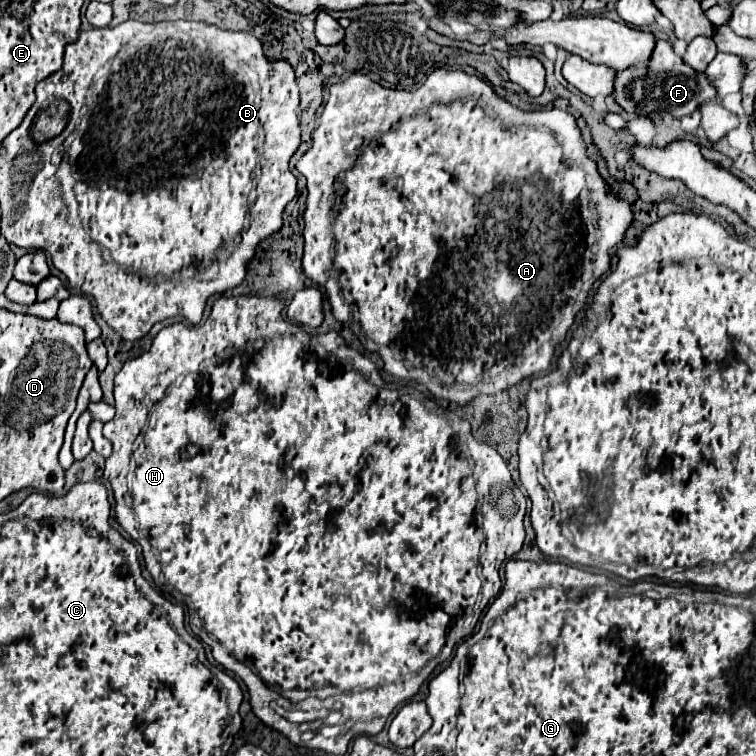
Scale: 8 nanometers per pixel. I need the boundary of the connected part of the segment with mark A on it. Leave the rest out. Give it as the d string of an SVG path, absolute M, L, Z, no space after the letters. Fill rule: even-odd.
M436 68L428 76L428 80L416 90L384 88L378 82L372 82L366 74L352 72L342 84L330 86L328 94L330 96L320 116L320 124L312 134L312 146L296 162L296 170L306 178L306 188L308 188L306 210L302 216L304 218L302 270L306 278L326 288L324 296L332 306L334 318L358 330L363 344L368 340L370 344L376 346L376 352L383 360L387 374L403 380L408 379L409 368L416 370L414 378L424 382L435 398L454 402L458 406L466 406L476 396L502 392L528 376L546 372L552 364L556 346L566 338L566 332L572 326L578 310L584 308L590 288L602 274L610 270L610 248L614 248L618 242L624 240L626 230L632 226L632 220L634 220L632 204L626 198L622 198L618 192L612 192L612 188L600 176L598 164L592 158L588 158L586 144L584 144L576 118L558 108L522 112L508 100L500 98L494 92L494 88L486 84L484 80L480 80L478 76L470 76L462 70L444 70L444 68ZM310 166L320 166L320 170L324 170L324 176L322 172L312 172ZM340 174L344 174L344 180L342 180L344 194L342 194L342 204L338 206L340 210L336 212L332 222L330 212L334 206L334 190L338 188L336 184L340 180L336 176ZM606 246L608 246L608 256L598 258L598 266L594 272L594 262L596 262L594 248L606 248ZM498 276L500 276L500 302L496 298L496 288L494 288Z

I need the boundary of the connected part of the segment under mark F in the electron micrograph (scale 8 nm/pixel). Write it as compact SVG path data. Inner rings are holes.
M668 40L656 42L652 60L646 70L648 72L626 72L624 70L616 74L616 82L614 82L616 102L630 114L638 114L646 118L664 118L664 116L682 118L686 114L692 114L704 102L710 102L716 98L716 90L712 90L708 76L684 64L684 60L678 54L674 54Z

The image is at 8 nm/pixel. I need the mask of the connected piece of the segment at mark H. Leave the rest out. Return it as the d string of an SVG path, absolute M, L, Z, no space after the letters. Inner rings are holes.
M222 296L214 302L212 314L204 324L170 324L158 332L148 352L124 362L122 370L114 378L116 416L104 424L104 436L114 446L112 456L106 460L104 478L110 482L114 490L116 520L128 532L128 536L142 546L144 562L148 572L152 574L154 584L166 596L184 602L192 612L196 610L204 628L204 634L200 634L200 638L208 646L212 646L216 662L220 662L226 670L232 670L236 676L244 680L250 692L250 704L254 714L264 724L282 732L296 746L316 748L328 754L346 754L350 740L354 740L360 734L376 736L384 728L386 718L394 712L394 708L412 698L422 686L422 682L432 674L432 670L446 658L450 658L452 652L442 652L446 638L452 640L450 644L454 648L454 644L458 644L454 640L466 636L468 630L462 632L456 628L456 634L452 630L452 636L448 636L448 628L452 628L458 616L464 616L474 608L478 594L482 594L482 602L488 602L490 596L498 594L498 562L520 552L524 542L522 518L526 510L526 498L512 482L506 462L500 458L500 454L492 446L476 442L466 420L446 414L434 402L424 400L424 396L414 388L400 386L398 390L384 384L376 364L364 358L360 352L348 348L336 332L310 336L302 330L302 326L284 320L282 308L284 302L280 298ZM242 342L244 352L240 350ZM482 542L486 542L486 550L480 556ZM322 686L334 686L342 692L352 690L352 686L362 688L352 690L350 694L336 696L336 700L342 702L340 736L324 738L316 734L312 740L304 742L298 724L282 718L276 708L294 706L288 698L288 692L292 694L292 690L312 690Z

